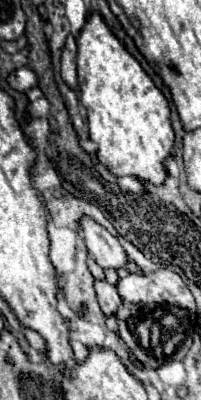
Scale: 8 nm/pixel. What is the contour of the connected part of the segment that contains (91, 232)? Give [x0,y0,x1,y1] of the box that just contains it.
[80,216,126,270]

